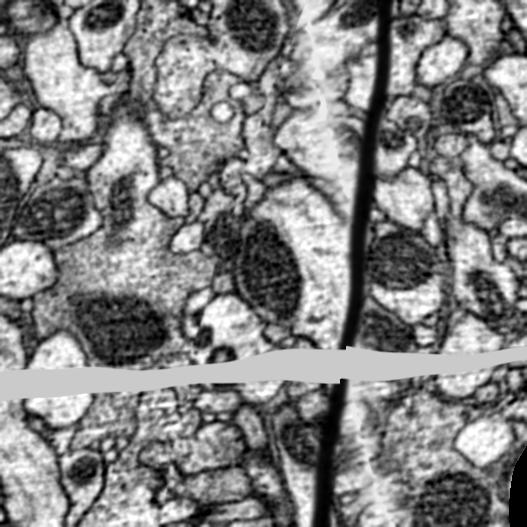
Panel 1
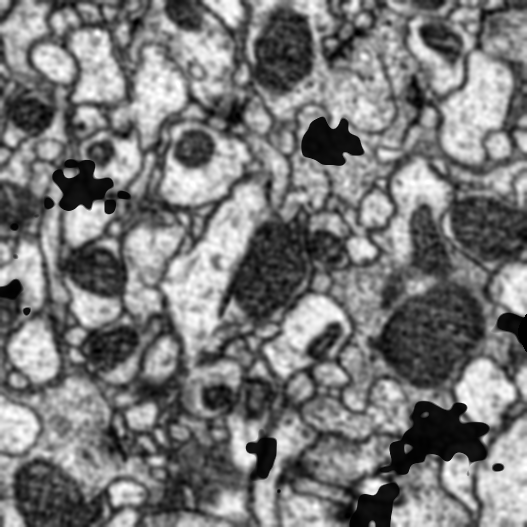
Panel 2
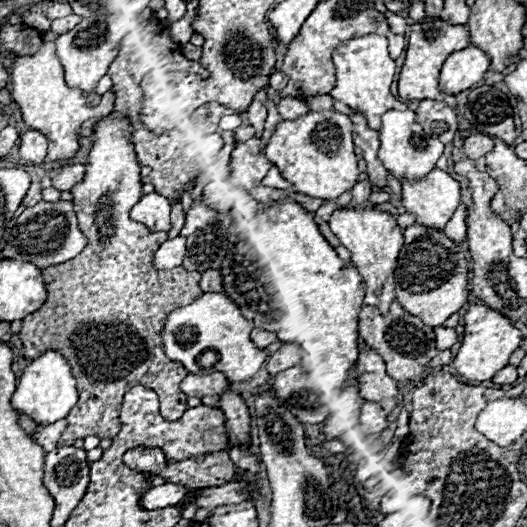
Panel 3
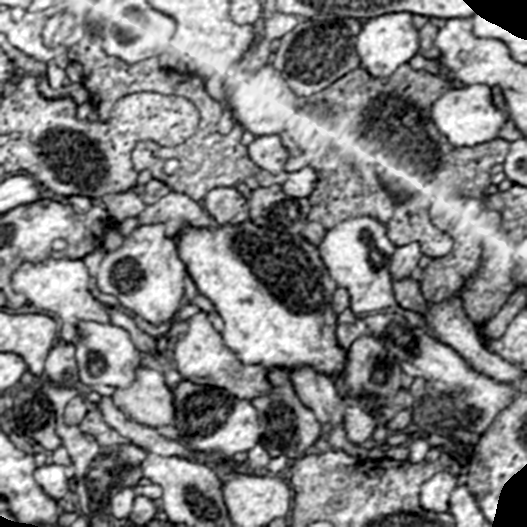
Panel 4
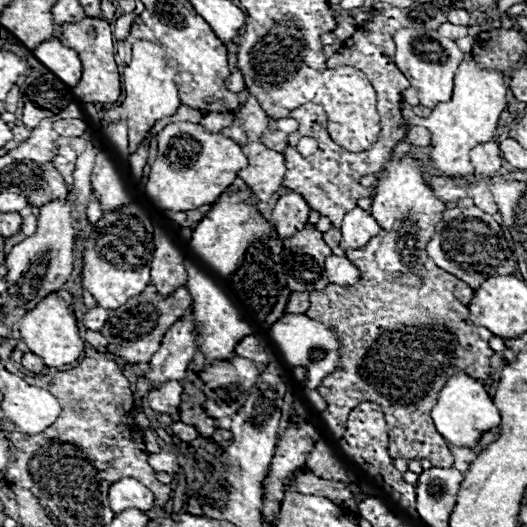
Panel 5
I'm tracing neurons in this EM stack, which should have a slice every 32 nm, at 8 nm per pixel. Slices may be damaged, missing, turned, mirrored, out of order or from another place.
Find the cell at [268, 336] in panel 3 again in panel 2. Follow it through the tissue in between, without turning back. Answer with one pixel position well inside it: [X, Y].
[267, 332]

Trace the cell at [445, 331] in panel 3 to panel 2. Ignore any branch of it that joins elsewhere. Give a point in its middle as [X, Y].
[76, 336]

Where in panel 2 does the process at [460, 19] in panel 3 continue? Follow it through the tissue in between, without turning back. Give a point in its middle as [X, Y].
[66, 18]

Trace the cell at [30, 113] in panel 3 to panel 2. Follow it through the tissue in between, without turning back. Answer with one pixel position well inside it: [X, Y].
[468, 115]

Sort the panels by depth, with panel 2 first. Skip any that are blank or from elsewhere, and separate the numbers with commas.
2, 4, 5, 1, 3

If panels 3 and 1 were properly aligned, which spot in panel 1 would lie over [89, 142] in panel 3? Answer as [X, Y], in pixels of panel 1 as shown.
[104, 121]

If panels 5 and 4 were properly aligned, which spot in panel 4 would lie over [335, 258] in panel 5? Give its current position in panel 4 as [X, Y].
[285, 183]

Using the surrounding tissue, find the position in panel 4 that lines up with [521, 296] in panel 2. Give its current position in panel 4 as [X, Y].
[393, 45]

